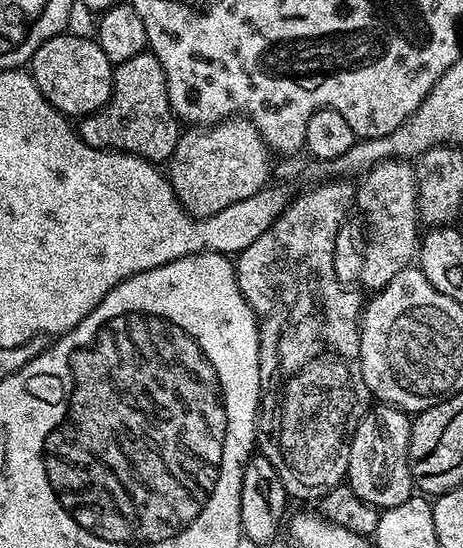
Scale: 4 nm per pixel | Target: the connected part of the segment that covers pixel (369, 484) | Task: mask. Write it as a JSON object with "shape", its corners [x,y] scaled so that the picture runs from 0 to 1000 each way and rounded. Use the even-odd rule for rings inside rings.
{"shape":[[[806,739],[771,770],[754,814],[754,863],[749,883],[767,905],[801,923],[829,929],[870,922],[896,896],[883,854],[883,781],[888,765],[860,743]]]}

